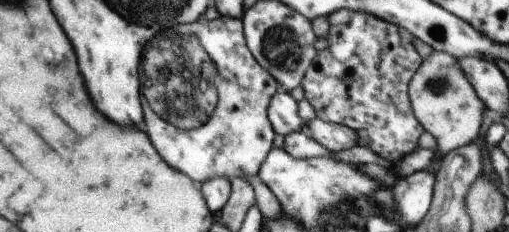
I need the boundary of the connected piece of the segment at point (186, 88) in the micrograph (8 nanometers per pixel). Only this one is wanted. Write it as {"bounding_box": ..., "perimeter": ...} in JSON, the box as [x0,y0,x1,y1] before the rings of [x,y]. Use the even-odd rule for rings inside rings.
{"bounding_box":[138,16,304,184],"perimeter":[[[220,16],[208,21],[200,17],[192,24],[174,27],[174,33],[176,37],[166,29],[158,33],[158,41],[146,45],[146,61],[142,61],[142,73],[138,73],[142,81],[140,105],[144,111],[146,137],[150,137],[154,149],[158,149],[174,169],[182,169],[186,177],[200,184],[212,177],[246,179],[258,175],[262,161],[273,147],[274,133],[286,137],[304,127],[304,121],[297,115],[297,101],[288,91],[280,89],[276,79],[250,54],[240,18]]]}

